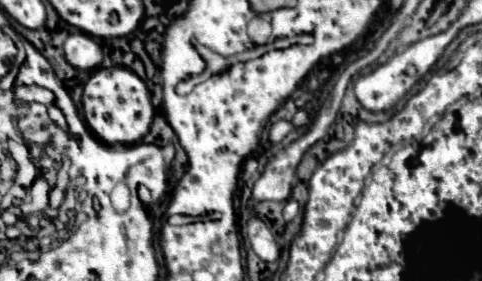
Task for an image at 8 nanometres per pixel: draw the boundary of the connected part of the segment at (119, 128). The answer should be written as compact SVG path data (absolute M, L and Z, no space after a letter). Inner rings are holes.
M123 66L100 68L92 72L90 78L83 86L83 116L93 134L107 142L107 144L133 144L141 140L151 126L154 117L154 107L151 103L150 91L139 76ZM135 80L137 88L143 88L143 92L135 92ZM125 96L137 96L137 102L123 102Z

